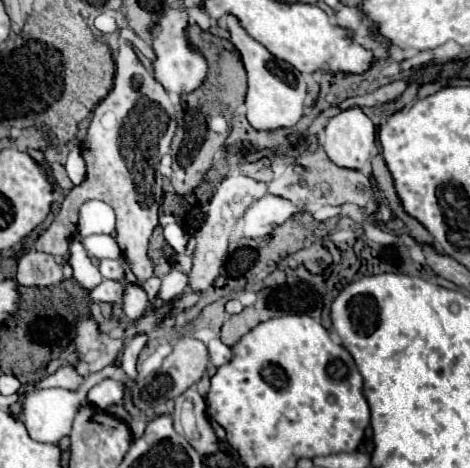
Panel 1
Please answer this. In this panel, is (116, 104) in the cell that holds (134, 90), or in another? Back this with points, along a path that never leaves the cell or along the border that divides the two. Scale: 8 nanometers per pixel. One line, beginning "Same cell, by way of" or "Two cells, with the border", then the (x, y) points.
Same cell, by way of (128, 103)

